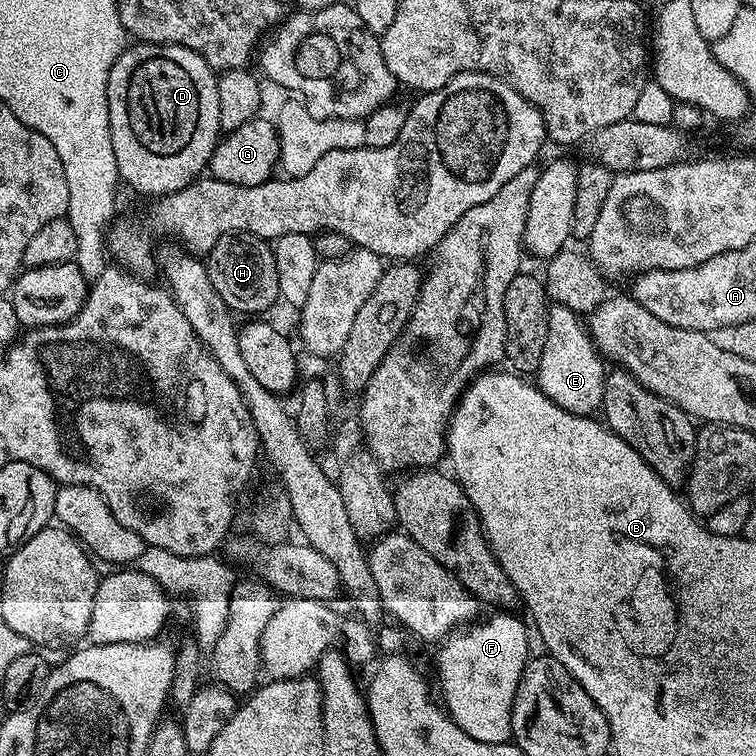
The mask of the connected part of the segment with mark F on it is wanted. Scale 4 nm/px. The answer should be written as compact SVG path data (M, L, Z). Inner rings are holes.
M500 610L492 615L496 616L488 616L485 620L480 618L457 627L439 641L437 648L440 649L436 652L436 676L440 679L440 692L444 695L443 707L462 731L470 734L470 738L478 738L478 742L506 744L512 740L514 694L518 690L524 666L530 659L530 651L528 652L530 628L527 623L524 625L518 617L512 616L516 614Z

